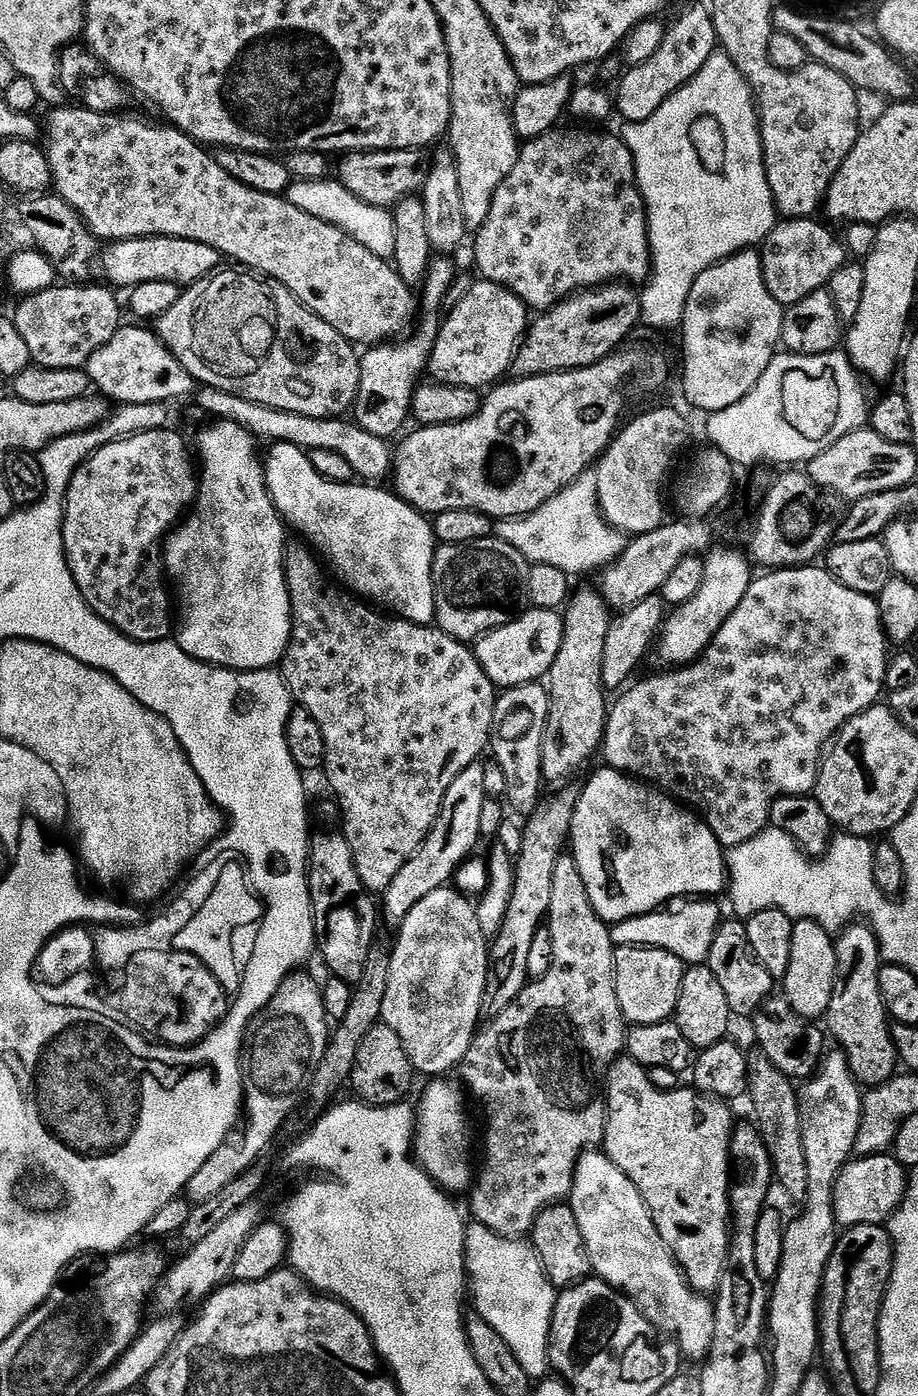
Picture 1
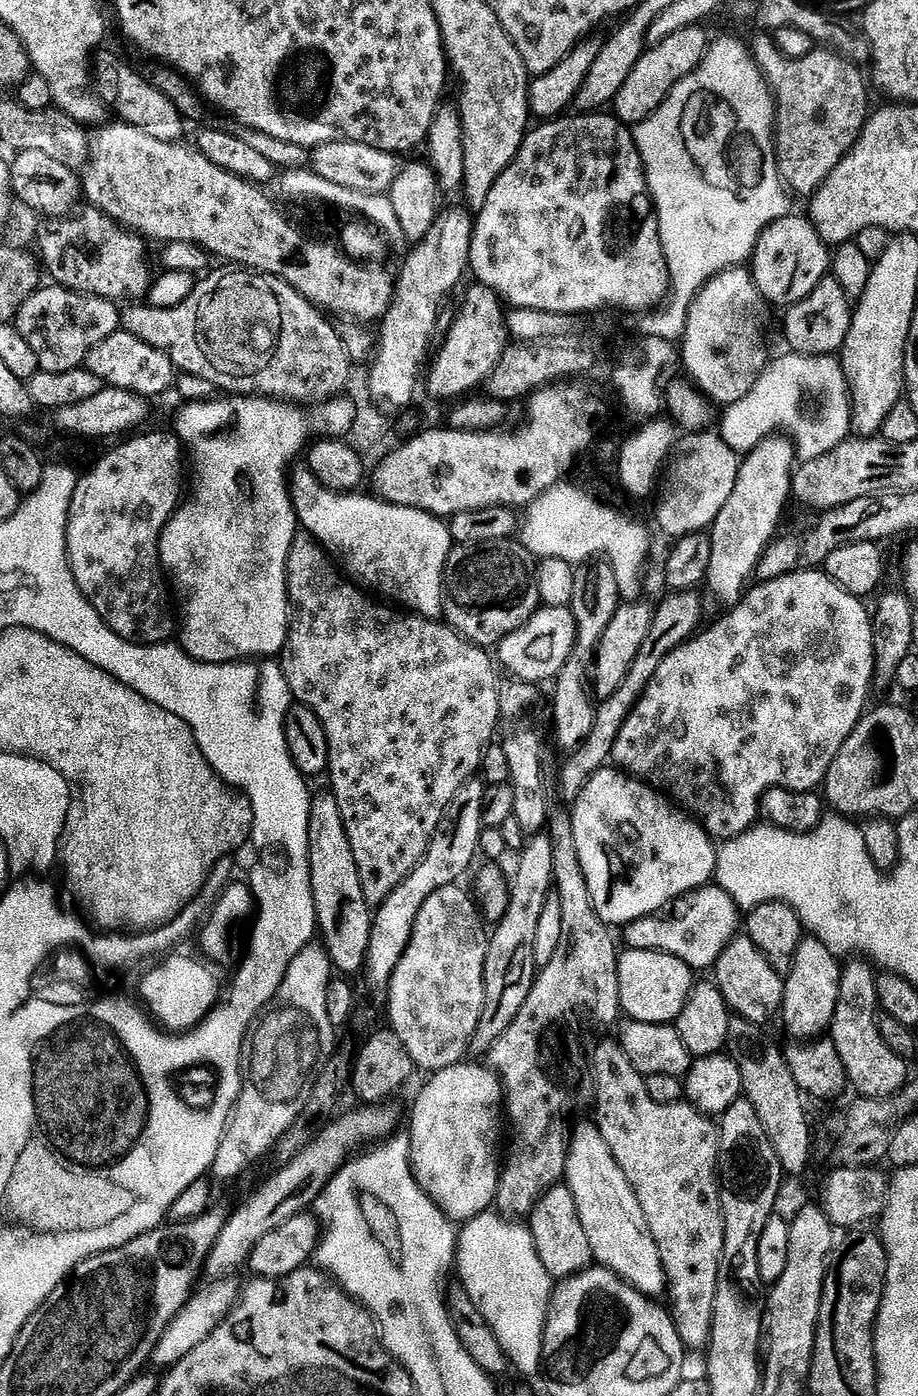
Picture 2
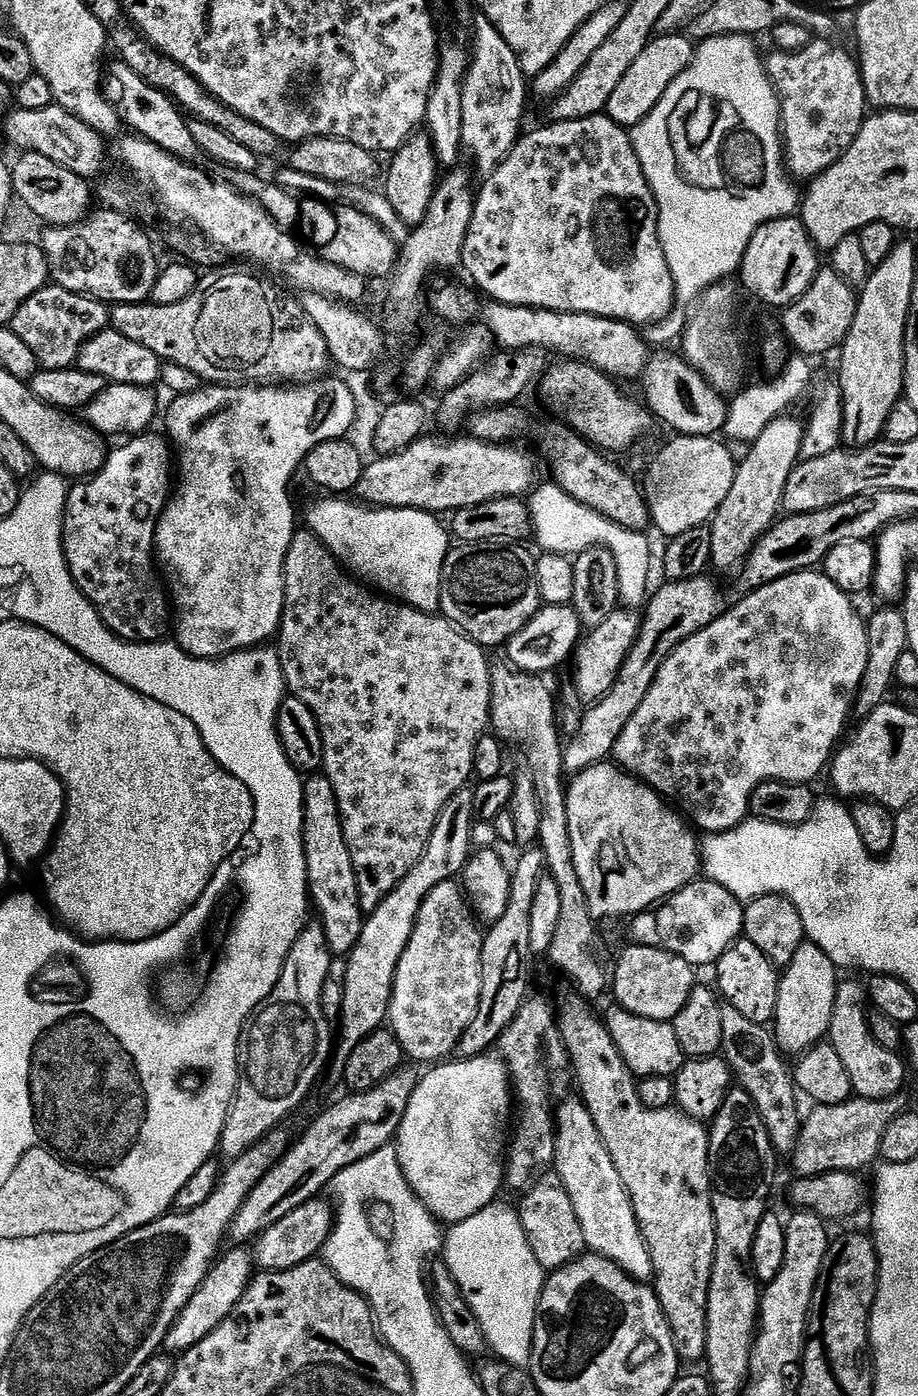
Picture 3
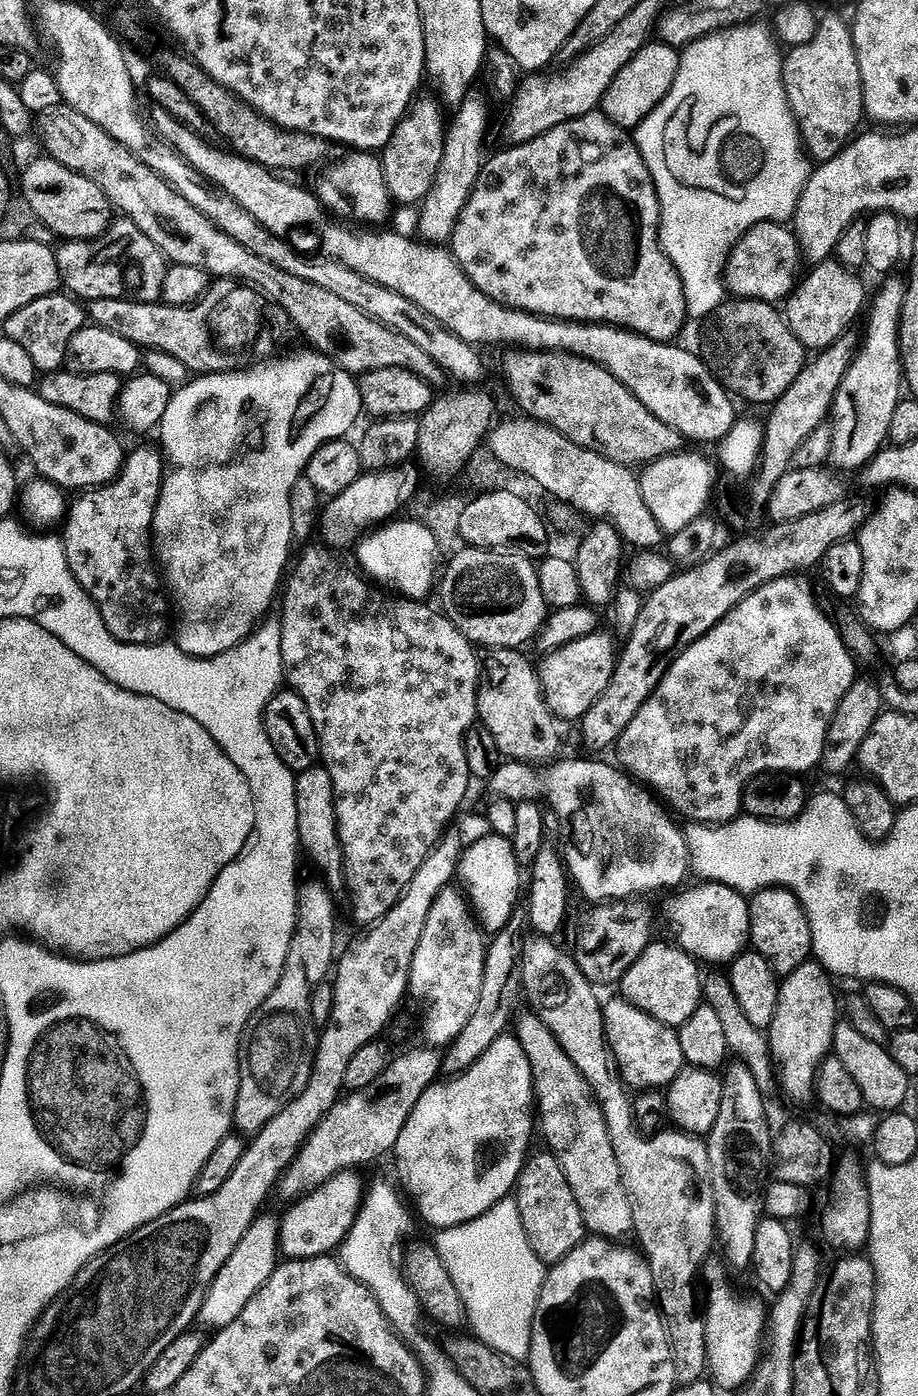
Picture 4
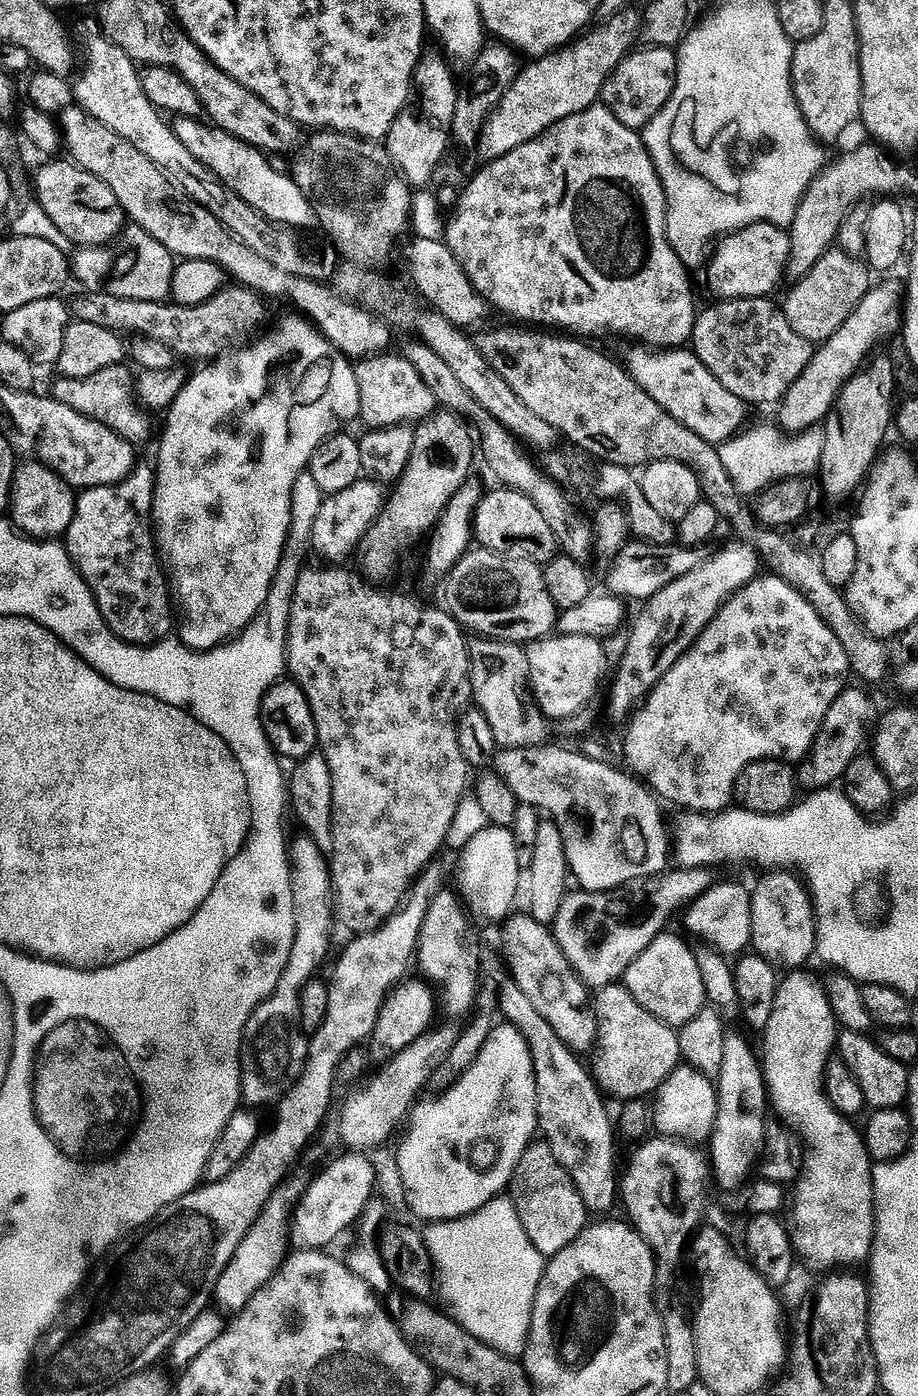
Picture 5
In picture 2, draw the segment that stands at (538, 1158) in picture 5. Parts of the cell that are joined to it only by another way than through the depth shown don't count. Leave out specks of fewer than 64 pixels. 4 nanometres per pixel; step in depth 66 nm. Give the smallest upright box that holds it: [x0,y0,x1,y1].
[530,1185,593,1282]

